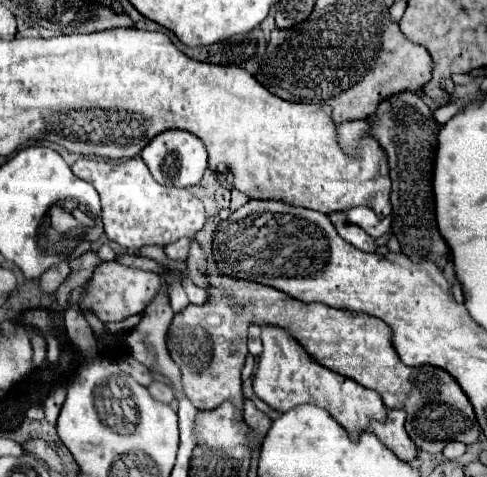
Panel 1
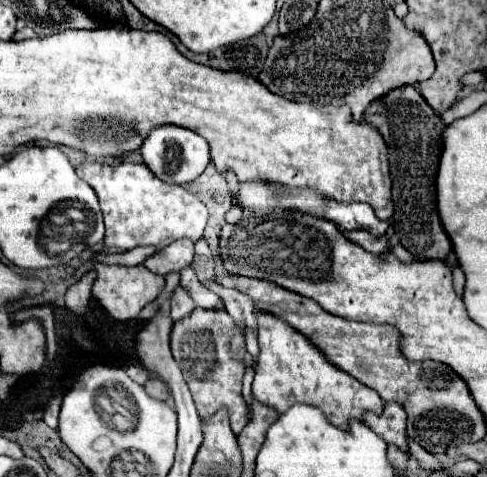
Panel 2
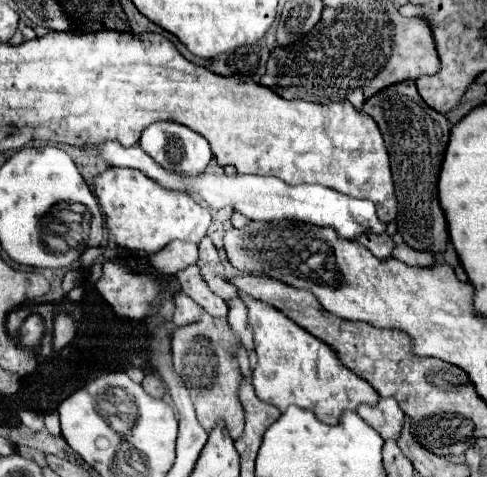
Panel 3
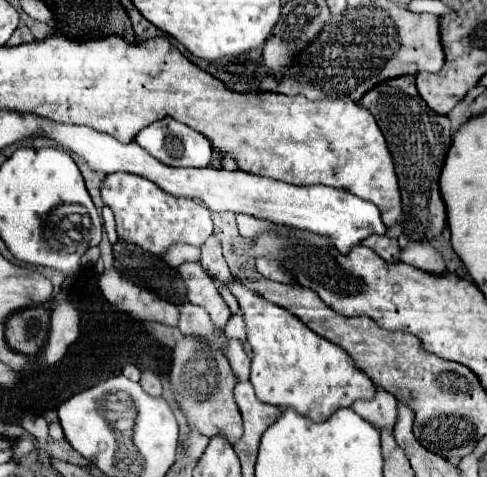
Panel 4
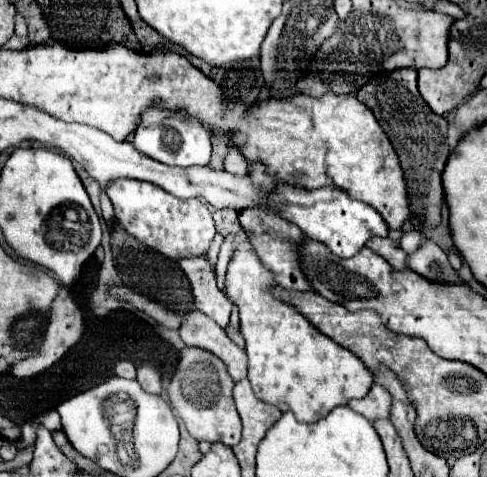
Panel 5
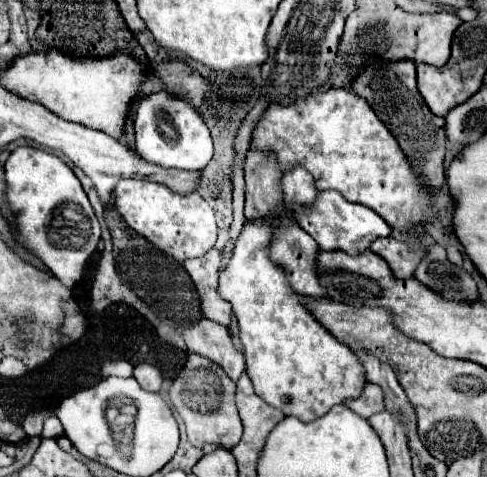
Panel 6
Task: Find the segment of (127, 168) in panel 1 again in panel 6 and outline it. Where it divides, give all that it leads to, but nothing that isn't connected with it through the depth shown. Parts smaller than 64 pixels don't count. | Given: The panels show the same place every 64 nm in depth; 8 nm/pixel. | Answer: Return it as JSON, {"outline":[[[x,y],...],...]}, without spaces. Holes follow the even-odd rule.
{"outline":[[[120,180],[114,186],[114,208],[124,218],[124,222],[152,242],[156,248],[176,258],[178,262],[186,258],[204,256],[216,242],[216,220],[214,210],[202,198],[200,192],[192,192],[188,196],[174,194],[164,184],[148,182],[148,180]]]}

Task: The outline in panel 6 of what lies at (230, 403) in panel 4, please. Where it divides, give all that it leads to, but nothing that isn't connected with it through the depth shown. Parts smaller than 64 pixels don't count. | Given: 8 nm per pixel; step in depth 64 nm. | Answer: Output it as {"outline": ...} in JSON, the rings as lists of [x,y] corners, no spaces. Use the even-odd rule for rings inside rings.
{"outline":[[[188,354],[182,372],[170,386],[170,400],[182,416],[188,432],[188,440],[202,448],[208,442],[232,448],[242,436],[242,422],[234,402],[236,384],[226,376],[226,372],[212,360],[200,354]]]}

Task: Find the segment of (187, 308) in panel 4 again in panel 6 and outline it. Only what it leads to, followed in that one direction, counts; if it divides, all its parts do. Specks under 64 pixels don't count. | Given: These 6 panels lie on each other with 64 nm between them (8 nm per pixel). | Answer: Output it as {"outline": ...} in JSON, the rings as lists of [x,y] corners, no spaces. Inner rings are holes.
{"outline":[[[200,318],[198,322],[190,324],[182,332],[188,352],[202,354],[212,362],[220,364],[224,372],[238,382],[240,374],[244,372],[244,354],[236,350],[226,326],[220,326],[208,318]]]}

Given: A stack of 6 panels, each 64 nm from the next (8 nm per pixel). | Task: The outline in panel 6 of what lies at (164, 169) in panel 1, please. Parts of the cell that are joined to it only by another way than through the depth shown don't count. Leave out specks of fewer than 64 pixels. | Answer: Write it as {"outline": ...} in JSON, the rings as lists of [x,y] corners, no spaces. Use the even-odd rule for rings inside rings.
{"outline":[[[164,92],[140,100],[136,118],[136,152],[154,164],[180,170],[202,170],[212,158],[212,138],[202,116],[182,98],[172,98]]]}

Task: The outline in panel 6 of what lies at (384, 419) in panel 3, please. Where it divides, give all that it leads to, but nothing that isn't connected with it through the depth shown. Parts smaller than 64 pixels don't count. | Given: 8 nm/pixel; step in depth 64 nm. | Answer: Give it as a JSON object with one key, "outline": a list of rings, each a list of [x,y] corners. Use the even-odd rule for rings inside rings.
{"outline":[[[366,384],[362,396],[358,400],[346,400],[344,402],[350,410],[360,414],[362,418],[370,418],[372,414],[378,414],[384,410],[384,394],[382,388],[376,384]]]}

